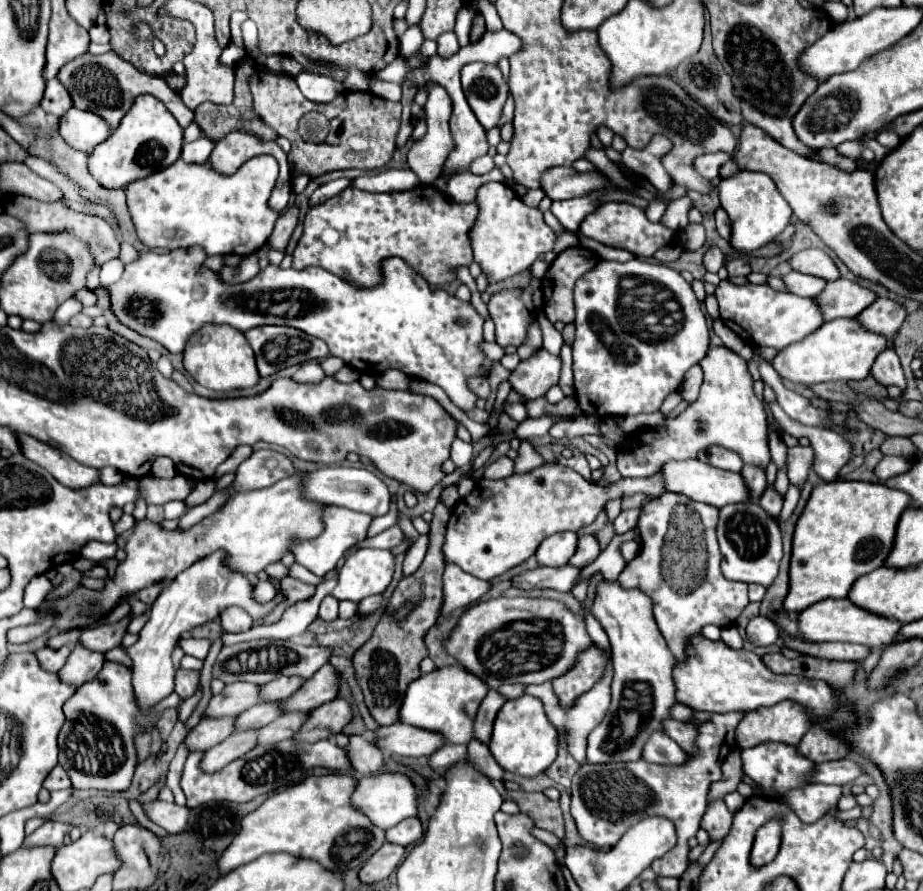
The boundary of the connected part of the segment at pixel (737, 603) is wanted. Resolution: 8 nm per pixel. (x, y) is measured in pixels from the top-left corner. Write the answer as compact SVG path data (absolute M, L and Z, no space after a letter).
M664 493L642 507L638 529L640 529L640 551L638 555L624 567L618 581L622 587L638 587L654 601L654 619L662 637L666 639L668 649L674 653L676 659L685 659L685 646L694 635L702 634L702 627L712 623L718 627L732 625L738 615L744 611L748 601L746 583L724 579L720 571L720 549L716 541L716 523L718 523L718 509L710 507L708 503L698 503L686 499L686 495Z

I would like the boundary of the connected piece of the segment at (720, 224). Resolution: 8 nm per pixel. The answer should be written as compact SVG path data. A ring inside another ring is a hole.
M718 207L716 213L714 213L714 217L716 217L716 227L718 227L720 237L724 237L728 241L728 237L730 237L730 219L728 219L726 211L722 207Z

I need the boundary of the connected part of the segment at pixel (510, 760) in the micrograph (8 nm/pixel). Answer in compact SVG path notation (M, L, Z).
M522 695L518 699L508 699L498 711L488 747L496 763L504 771L510 771L522 777L536 777L544 773L546 767L550 767L550 763L556 759L558 733L554 725L546 719L542 701L532 695Z

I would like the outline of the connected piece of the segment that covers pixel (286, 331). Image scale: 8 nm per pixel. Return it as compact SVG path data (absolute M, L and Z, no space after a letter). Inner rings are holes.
M262 325L262 327L254 327L254 329L246 331L244 335L246 335L250 347L256 353L256 363L258 363L260 377L270 377L270 375L278 373L280 369L286 369L286 367L292 367L292 365L300 365L300 363L316 359L316 357L320 357L320 359L328 357L328 347L326 347L326 343L322 339L306 335L304 331L296 331L292 327Z

